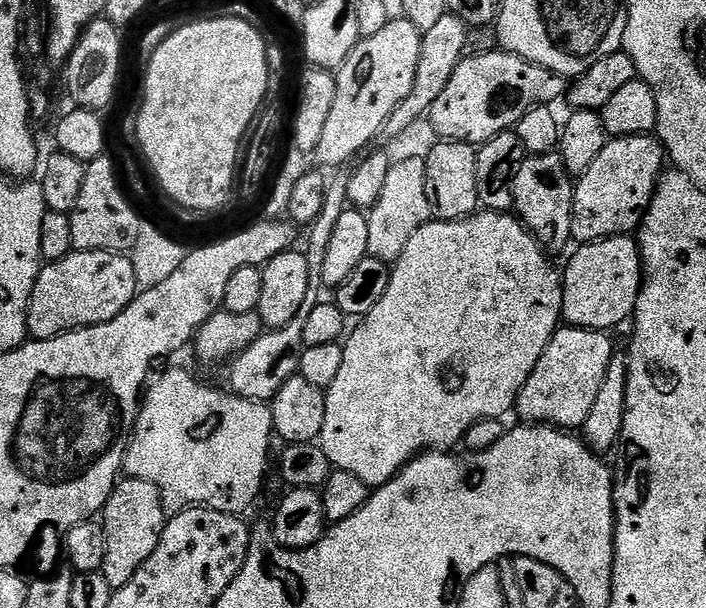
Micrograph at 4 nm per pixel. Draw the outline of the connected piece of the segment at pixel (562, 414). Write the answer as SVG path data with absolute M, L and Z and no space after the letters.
M557 328L542 358L538 358L538 366L534 366L530 378L526 378L526 386L522 386L518 394L515 415L520 415L528 426L542 424L561 430L583 429L614 355L608 336L611 335L607 331L593 332L591 328Z

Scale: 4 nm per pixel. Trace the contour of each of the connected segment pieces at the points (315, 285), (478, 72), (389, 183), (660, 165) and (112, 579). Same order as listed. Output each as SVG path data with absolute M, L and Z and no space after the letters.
M343 179L329 183L326 187L326 198L322 202L322 214L307 229L308 248L304 252L306 266L310 266L310 286L307 287L305 300L301 309L290 322L280 329L273 329L262 334L248 348L242 349L237 356L227 361L228 385L227 391L233 396L241 396L247 400L270 402L278 390L292 377L297 375L300 367L301 354L304 350L305 324L313 311L322 303L322 261L326 259L326 245L330 242L330 234L334 234L334 225L346 211L348 186Z
M497 50L481 56L465 55L460 65L454 70L450 82L446 82L446 90L438 97L438 102L428 111L427 123L432 123L432 128L437 132L441 141L456 140L459 144L479 146L494 138L500 132L515 129L516 123L532 108L555 105L555 100L565 95L565 77L555 76L541 64L531 64L512 52Z
M421 157L397 159L390 166L390 174L386 174L386 183L382 185L382 194L367 213L367 218L370 226L369 256L385 262L395 262L402 250L406 250L406 242L418 234L423 224L433 219L430 198L426 194L426 166Z
M618 136L609 139L572 189L572 240L577 245L635 233L648 212L666 168L666 153L657 137Z
M124 478L117 483L102 513L106 538L106 558L102 571L113 590L126 586L126 582L138 574L142 562L154 554L154 546L158 546L165 523L166 513L160 501L160 492L149 480Z

